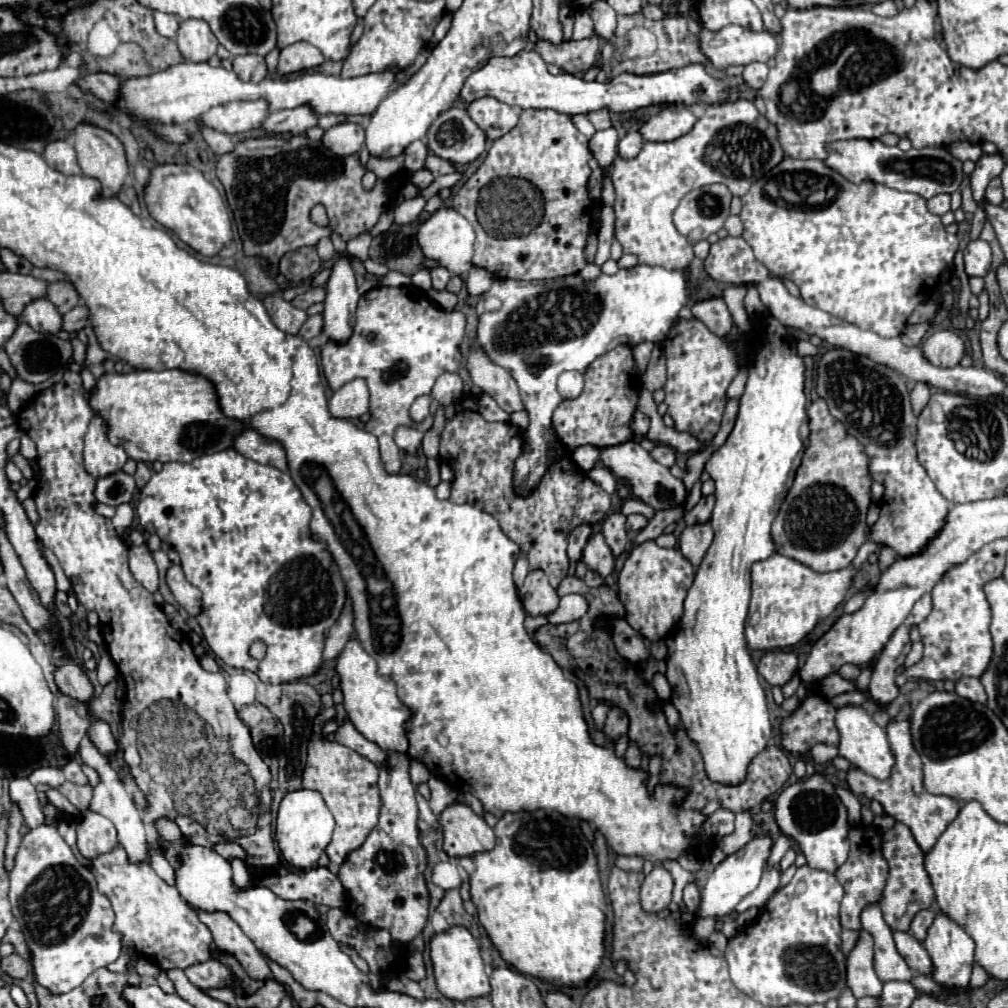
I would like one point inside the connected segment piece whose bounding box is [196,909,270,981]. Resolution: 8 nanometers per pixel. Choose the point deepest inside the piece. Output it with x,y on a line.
229,937

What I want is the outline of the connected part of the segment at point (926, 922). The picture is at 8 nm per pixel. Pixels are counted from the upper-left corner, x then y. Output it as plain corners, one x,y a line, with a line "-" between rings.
934,909
918,911
918,915
916,915
914,921
912,921
912,929
910,929
910,933
912,933
918,941
924,941
926,931
928,931
928,927
932,925
932,921
934,921

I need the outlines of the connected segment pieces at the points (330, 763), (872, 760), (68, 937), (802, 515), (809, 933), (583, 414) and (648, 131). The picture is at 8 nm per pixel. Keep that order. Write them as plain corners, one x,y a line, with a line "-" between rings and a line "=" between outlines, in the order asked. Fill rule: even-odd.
334,707
324,709
322,715
316,717
314,723
314,737
308,747
308,761
304,769
304,789
314,789
322,795
326,807
336,819
334,835
330,845
326,847
326,853
330,857
328,869
332,873
338,873
338,867
346,859
346,855
354,849
358,849
368,833
378,825
378,813
380,813
380,795
378,795
378,767
358,755
356,751
338,745
336,741
328,741
320,737
320,729
324,721
336,717
=
842,707
836,713
836,727
840,731
840,745
838,755
848,759
852,767
876,777
876,779
888,779
890,771
894,767
894,755
890,751
886,731
874,723
874,719
860,707
=
40,825
22,837
16,865
10,873
10,903
30,947
34,975
38,983
52,993
72,991
94,969
114,963
122,953
122,935
114,931
114,911
108,897
98,891
94,875
80,865
70,845
60,837
54,825
=
816,399
810,405
810,437
802,457
802,465
796,469
792,489
782,501
782,507
772,523
772,539
780,555
792,557
814,571
836,571
850,565
856,557
860,545
866,541
866,511
870,505
870,485
868,477
868,457
862,453
862,445
844,431
844,427
830,415
824,399
=
808,865
798,867
792,881
780,887
768,903
762,907
760,917
750,923
746,929
738,931
736,937
728,939
724,959
730,967
732,983
750,999
780,1007
780,1005
812,1005
812,1003
826,1003
836,999
846,989
846,957
840,949
840,901
844,897
842,885
836,881
832,873
812,869
=
618,345
608,353
600,355
598,359
594,359
594,363
590,363
584,377
586,377
586,385
582,395
562,401
554,411
552,425
560,441
568,449
576,449
580,445
608,447
632,439
634,433
630,429
630,421
636,411
638,395
642,389
632,359
632,347
=
670,107
660,111
658,115
650,117
640,133
644,137
644,141
674,141
686,133
690,133
690,129
696,123
696,115
688,109
688,107

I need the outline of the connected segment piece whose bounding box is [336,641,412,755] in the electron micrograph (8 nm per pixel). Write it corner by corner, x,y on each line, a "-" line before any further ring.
348,641
344,651
338,657
336,671
340,675
340,689
344,693
344,709
352,725
372,743
380,745
384,751
408,753
406,739
406,721
412,717
412,711
396,697
396,683
390,677
378,673
376,661
362,649
358,641

